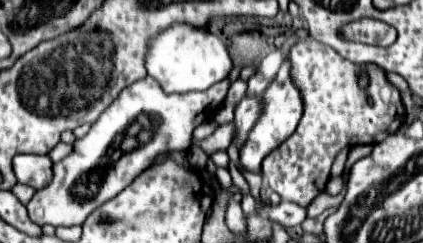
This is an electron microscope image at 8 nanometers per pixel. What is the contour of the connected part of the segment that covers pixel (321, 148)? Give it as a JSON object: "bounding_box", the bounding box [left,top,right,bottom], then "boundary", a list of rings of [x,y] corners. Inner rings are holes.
{"bounding_box":[262,38,406,208],"boundary":[[[312,38],[294,44],[288,56],[292,60],[292,78],[302,92],[306,110],[296,132],[282,142],[278,150],[272,150],[264,158],[262,178],[282,196],[282,200],[290,200],[306,208],[316,198],[316,192],[326,190],[330,166],[336,154],[346,146],[376,144],[394,134],[406,120],[406,108],[398,88],[390,84],[386,80],[386,72],[374,64],[352,64],[330,46],[314,42]],[[360,72],[370,76],[366,90],[360,90],[358,86]]]}

